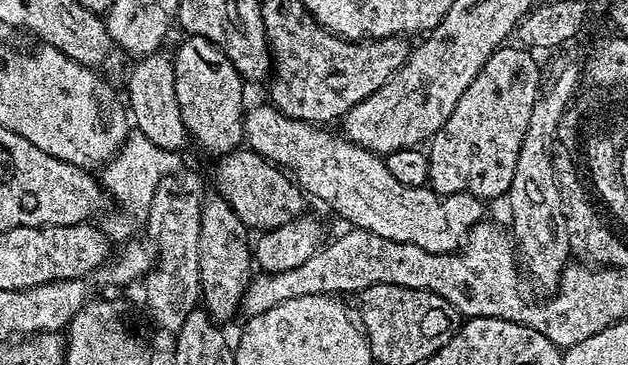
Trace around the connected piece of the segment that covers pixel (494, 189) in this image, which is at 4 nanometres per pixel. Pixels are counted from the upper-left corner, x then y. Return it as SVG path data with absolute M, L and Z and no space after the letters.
M512 46L498 47L488 58L478 77L470 81L470 89L458 97L446 125L430 140L428 186L439 196L466 193L481 201L507 196L514 165L518 165L518 149L522 149L530 113L542 90L535 54L523 46Z

